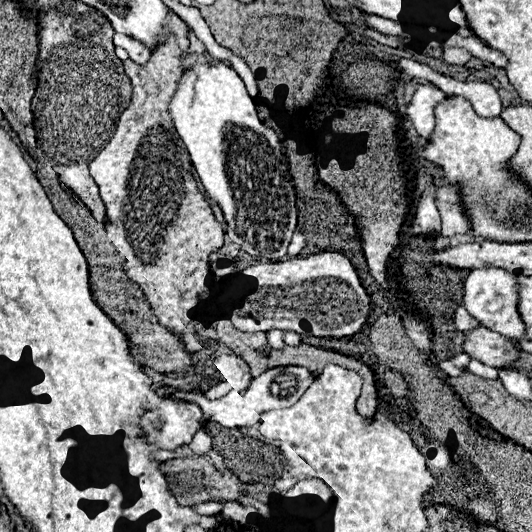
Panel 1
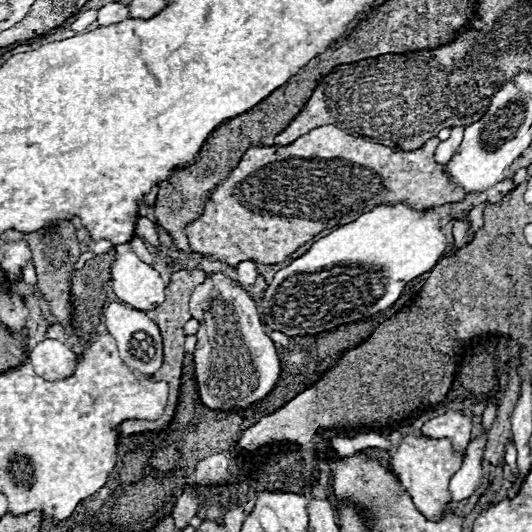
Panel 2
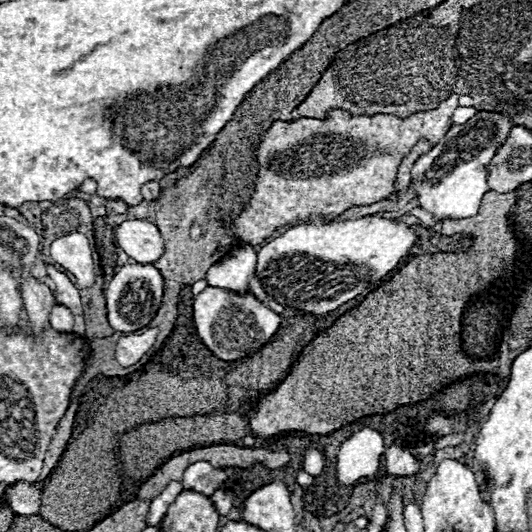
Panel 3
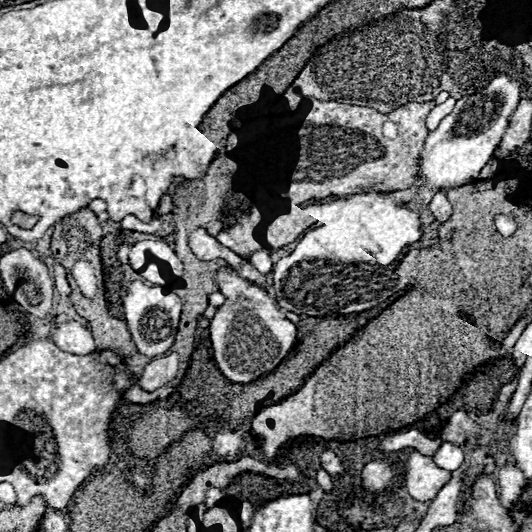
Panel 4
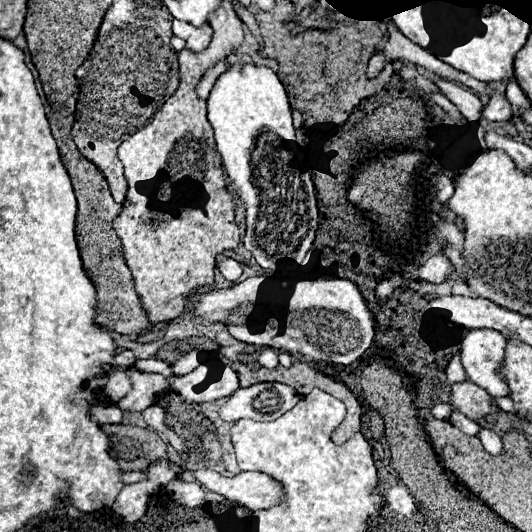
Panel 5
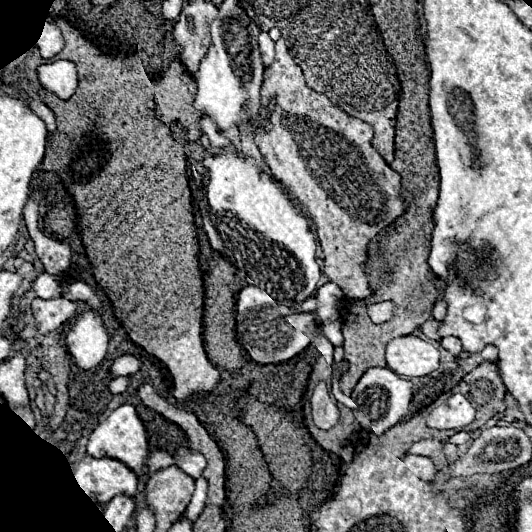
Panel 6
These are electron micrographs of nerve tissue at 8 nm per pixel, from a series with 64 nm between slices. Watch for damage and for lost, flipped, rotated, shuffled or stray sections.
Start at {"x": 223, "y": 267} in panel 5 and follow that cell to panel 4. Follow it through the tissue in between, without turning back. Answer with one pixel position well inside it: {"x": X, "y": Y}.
{"x": 262, "y": 261}

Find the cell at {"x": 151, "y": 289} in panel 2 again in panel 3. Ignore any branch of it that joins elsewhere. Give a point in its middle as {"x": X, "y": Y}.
{"x": 139, "y": 239}

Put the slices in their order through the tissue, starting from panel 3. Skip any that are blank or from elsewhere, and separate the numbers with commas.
3, 6, 4, 2, 1, 5

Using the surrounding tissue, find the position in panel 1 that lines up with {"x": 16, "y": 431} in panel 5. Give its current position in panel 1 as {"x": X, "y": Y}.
{"x": 66, "y": 489}

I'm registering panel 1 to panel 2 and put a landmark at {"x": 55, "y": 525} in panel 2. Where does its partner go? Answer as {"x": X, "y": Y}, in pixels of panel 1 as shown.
{"x": 449, "y": 495}

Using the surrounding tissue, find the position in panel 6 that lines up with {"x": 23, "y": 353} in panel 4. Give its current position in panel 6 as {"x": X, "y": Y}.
{"x": 454, "y": 511}

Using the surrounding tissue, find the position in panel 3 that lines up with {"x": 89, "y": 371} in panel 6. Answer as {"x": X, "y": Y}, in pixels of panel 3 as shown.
{"x": 332, "y": 482}

